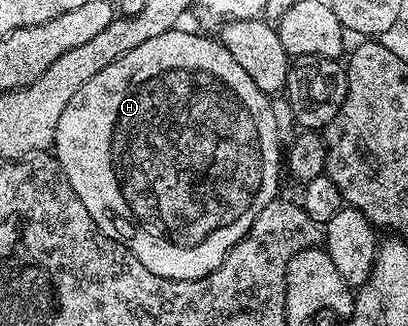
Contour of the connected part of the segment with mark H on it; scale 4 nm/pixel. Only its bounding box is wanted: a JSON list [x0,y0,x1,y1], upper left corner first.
[52,27,283,281]

